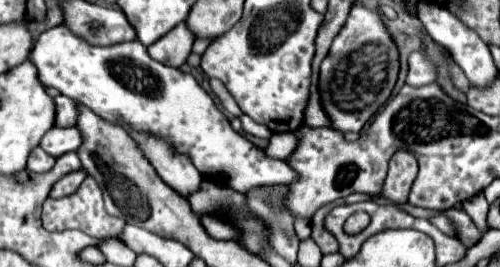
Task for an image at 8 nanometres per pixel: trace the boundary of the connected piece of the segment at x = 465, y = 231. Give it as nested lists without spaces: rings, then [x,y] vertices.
[[[451,208],[451,210],[439,210],[441,214],[447,214],[449,218],[451,218],[451,222],[455,222],[455,226],[457,226],[457,230],[459,230],[459,240],[465,244],[465,246],[475,246],[479,240],[481,240],[481,236],[483,236],[483,232],[473,224],[473,220],[467,216],[467,212],[463,212],[463,210],[457,210],[457,208]]]

